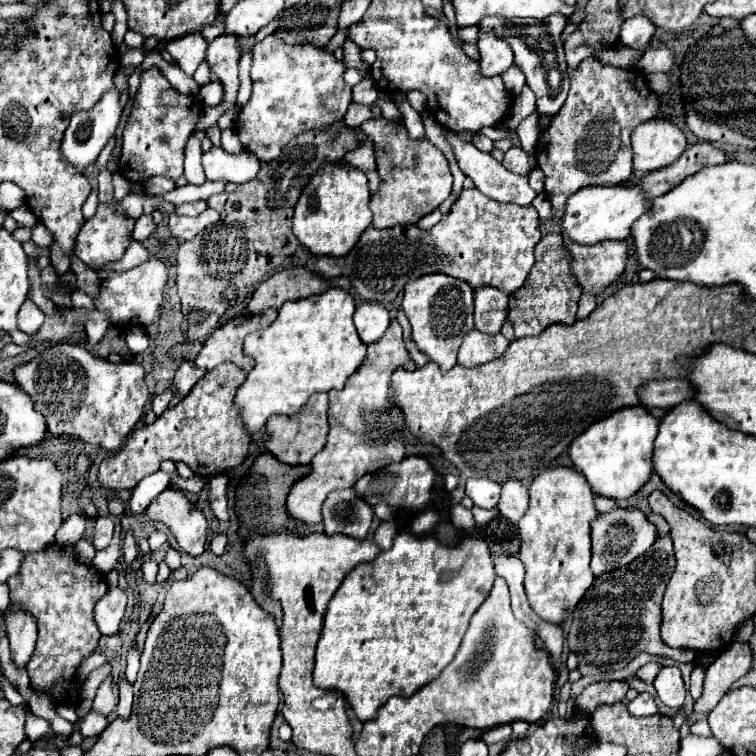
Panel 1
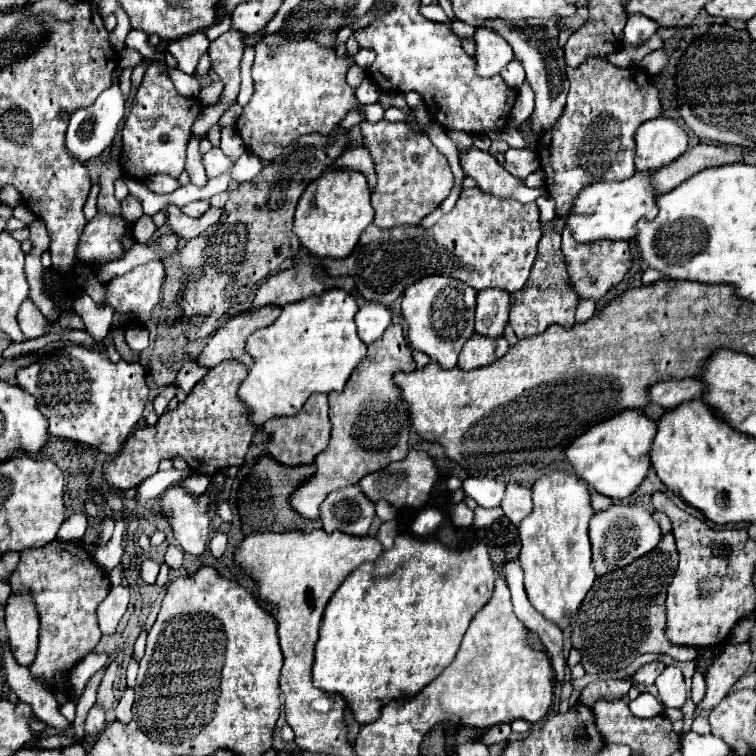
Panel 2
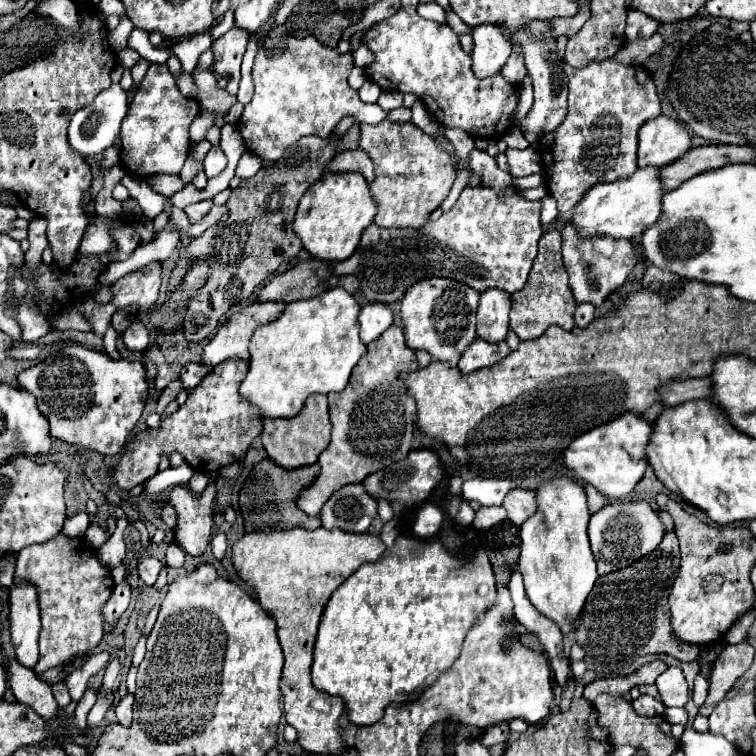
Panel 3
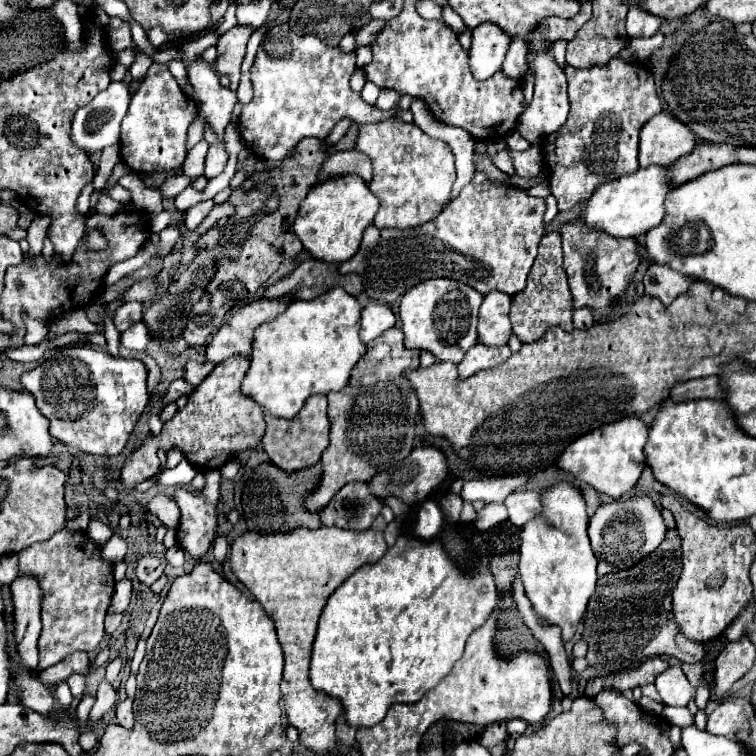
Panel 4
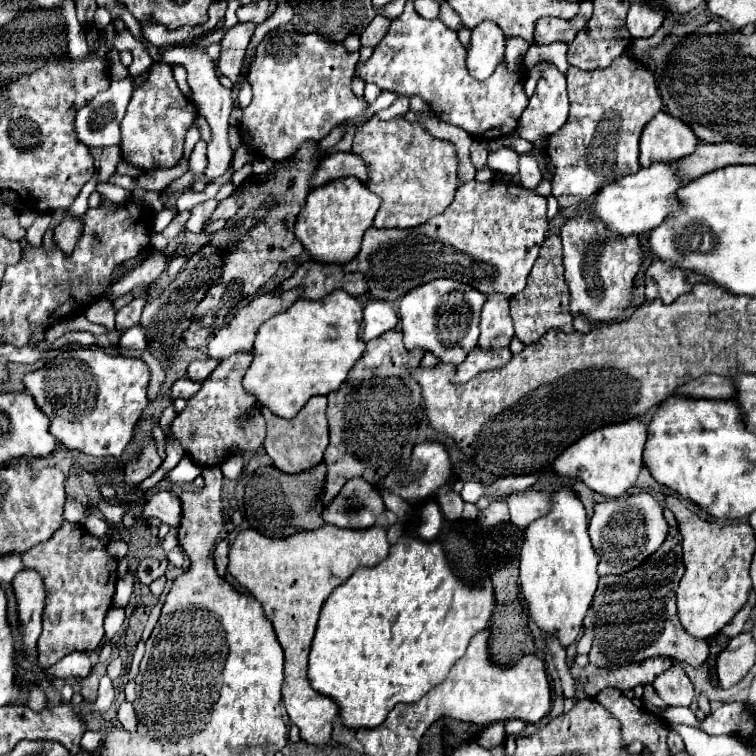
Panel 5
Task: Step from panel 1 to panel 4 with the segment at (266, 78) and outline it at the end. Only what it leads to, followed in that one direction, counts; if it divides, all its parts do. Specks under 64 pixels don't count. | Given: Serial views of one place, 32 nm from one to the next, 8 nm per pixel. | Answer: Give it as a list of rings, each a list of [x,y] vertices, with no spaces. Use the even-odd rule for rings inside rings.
[[[288,26],[272,28],[264,36],[250,70],[254,98],[244,106],[238,122],[246,148],[262,160],[278,162],[288,156],[302,138],[324,140],[342,118],[350,118],[356,124],[380,122],[391,118],[398,110],[410,108],[414,97],[408,95],[403,95],[397,106],[389,111],[366,104],[350,88],[354,70],[354,52],[346,54],[338,46],[328,46],[314,34],[298,36]]]

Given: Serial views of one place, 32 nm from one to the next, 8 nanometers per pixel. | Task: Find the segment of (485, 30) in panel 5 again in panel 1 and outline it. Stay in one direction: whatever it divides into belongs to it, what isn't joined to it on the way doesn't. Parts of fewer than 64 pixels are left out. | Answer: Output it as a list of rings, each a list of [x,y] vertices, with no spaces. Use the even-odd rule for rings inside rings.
[[[478,32],[478,52],[480,52],[480,74],[498,76],[510,68],[514,62],[512,48],[506,40],[494,36],[492,32]]]

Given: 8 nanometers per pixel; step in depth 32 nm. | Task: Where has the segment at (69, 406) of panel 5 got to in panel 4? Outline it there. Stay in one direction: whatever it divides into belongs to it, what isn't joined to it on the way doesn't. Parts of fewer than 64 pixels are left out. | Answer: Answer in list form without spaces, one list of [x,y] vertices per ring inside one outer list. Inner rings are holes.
[[[74,346],[68,348],[68,354],[60,356],[60,364],[52,364],[50,360],[42,366],[26,372],[22,376],[22,386],[36,398],[38,410],[50,420],[50,434],[74,448],[80,448],[88,454],[104,454],[116,456],[124,450],[140,414],[148,404],[146,392],[146,378],[148,370],[144,362],[130,360],[130,358],[114,358],[104,350],[94,350],[90,346]]]

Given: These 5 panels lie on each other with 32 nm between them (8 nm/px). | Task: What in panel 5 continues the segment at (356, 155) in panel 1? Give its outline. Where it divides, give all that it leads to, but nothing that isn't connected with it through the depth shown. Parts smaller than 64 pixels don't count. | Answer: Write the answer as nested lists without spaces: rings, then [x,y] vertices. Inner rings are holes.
[[[334,152],[320,162],[318,170],[314,170],[310,190],[324,186],[330,180],[338,180],[346,176],[354,176],[364,182],[368,180],[368,166],[364,166],[364,160],[360,160],[360,156],[352,152]]]

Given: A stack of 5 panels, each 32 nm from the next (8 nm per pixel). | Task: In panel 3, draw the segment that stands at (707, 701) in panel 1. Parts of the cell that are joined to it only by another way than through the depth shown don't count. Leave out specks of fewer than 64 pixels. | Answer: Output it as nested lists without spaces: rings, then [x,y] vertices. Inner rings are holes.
[[[748,640],[740,644],[728,644],[712,666],[710,690],[704,706],[718,704],[720,700],[724,700],[734,682],[752,666],[752,660],[754,660],[754,648],[748,644]]]

